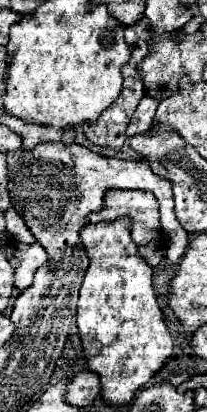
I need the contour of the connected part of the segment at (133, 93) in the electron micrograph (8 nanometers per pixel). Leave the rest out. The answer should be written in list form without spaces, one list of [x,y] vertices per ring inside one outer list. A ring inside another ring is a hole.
[[[140,39],[140,41],[136,41],[136,43],[132,45],[132,57],[130,57],[128,65],[124,65],[124,87],[122,87],[118,99],[112,103],[112,107],[108,107],[106,111],[102,111],[102,115],[100,115],[96,121],[82,125],[84,135],[86,135],[92,143],[102,145],[102,147],[112,147],[112,149],[116,149],[116,151],[124,145],[124,141],[126,141],[126,125],[128,125],[128,121],[132,119],[132,115],[134,115],[140,99],[142,99],[144,93],[146,93],[146,91],[144,91],[144,81],[140,79],[140,73],[138,73],[138,63],[140,63],[148,53],[150,53],[150,43],[148,43],[146,39]]]

